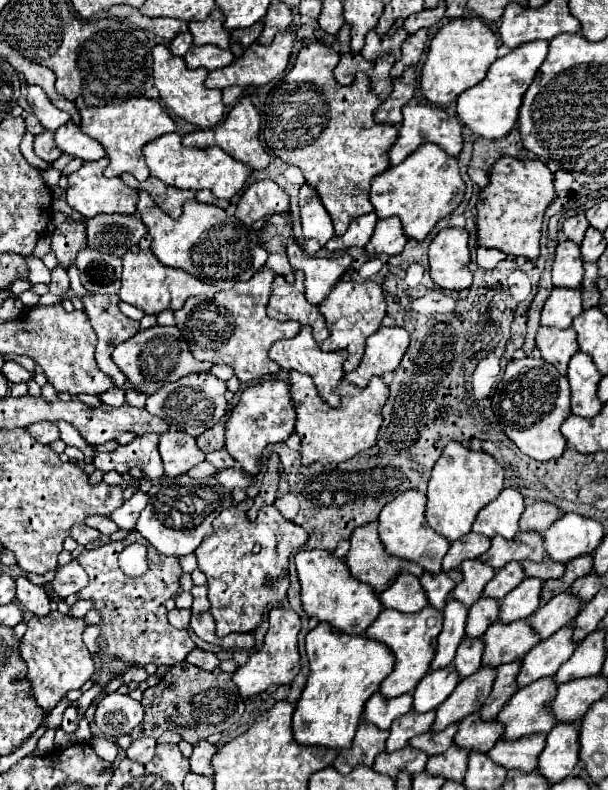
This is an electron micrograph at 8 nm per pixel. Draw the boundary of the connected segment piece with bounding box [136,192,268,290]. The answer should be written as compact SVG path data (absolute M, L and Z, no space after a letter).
M140 192L136 214L142 218L148 234L152 236L152 254L164 266L186 270L198 280L214 284L218 290L230 290L236 282L252 278L268 258L266 250L260 246L258 234L218 206L188 200L182 216L172 220L154 204L148 192Z

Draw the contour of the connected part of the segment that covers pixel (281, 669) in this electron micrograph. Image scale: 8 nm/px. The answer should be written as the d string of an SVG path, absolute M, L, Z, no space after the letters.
M274 608L268 614L268 632L264 636L262 650L254 652L244 666L240 666L232 680L240 692L242 698L252 698L260 692L266 692L270 686L282 686L296 678L300 672L300 654L298 654L298 632L300 632L300 618L292 610Z

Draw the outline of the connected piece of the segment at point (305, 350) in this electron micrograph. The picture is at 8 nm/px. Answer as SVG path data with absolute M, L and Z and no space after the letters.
M302 326L302 330L300 330L298 336L290 338L290 340L280 340L280 342L276 342L276 344L270 348L270 358L272 358L274 362L278 362L280 368L284 368L284 370L298 370L300 374L308 374L308 376L314 380L314 384L316 384L322 400L324 400L328 406L336 408L336 406L340 404L340 398L336 396L336 386L340 384L340 380L342 380L342 376L344 376L342 364L344 364L344 360L348 358L348 352L346 352L346 350L340 350L340 352L324 352L324 350L320 350L320 346L318 346L318 344L314 342L314 338L312 338L310 328L308 328L308 326Z

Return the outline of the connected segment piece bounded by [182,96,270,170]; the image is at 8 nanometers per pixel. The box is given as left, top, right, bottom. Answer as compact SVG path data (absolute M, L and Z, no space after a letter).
M244 96L226 116L226 120L222 124L218 124L216 128L208 128L208 130L194 130L190 134L186 134L182 138L182 144L188 148L210 148L210 146L220 146L226 154L230 154L232 158L244 162L246 166L250 166L252 170L262 170L268 166L268 154L264 152L259 138L261 129L261 117L258 110L252 106L250 98Z

